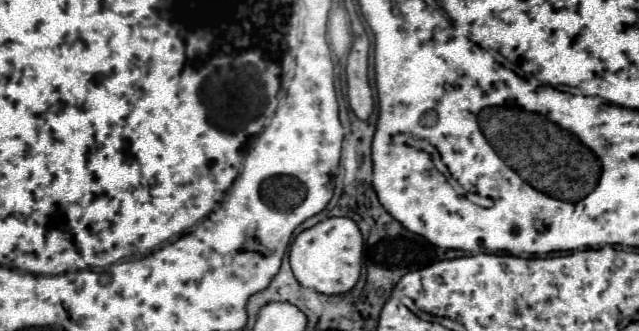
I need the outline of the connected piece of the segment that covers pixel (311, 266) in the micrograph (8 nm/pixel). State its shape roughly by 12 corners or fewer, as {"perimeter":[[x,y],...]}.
{"perimeter":[[346,217],[302,231],[290,265],[302,287],[350,291],[364,239]]}

